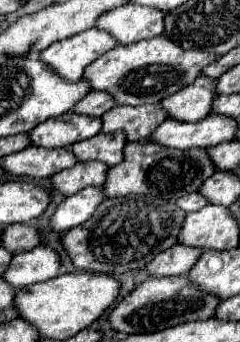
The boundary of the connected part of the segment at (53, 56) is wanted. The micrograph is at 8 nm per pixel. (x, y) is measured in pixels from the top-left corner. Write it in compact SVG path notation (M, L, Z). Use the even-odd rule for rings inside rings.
M89 29L69 39L57 41L41 51L41 61L57 69L67 81L79 81L85 67L117 47L117 39L103 29Z

